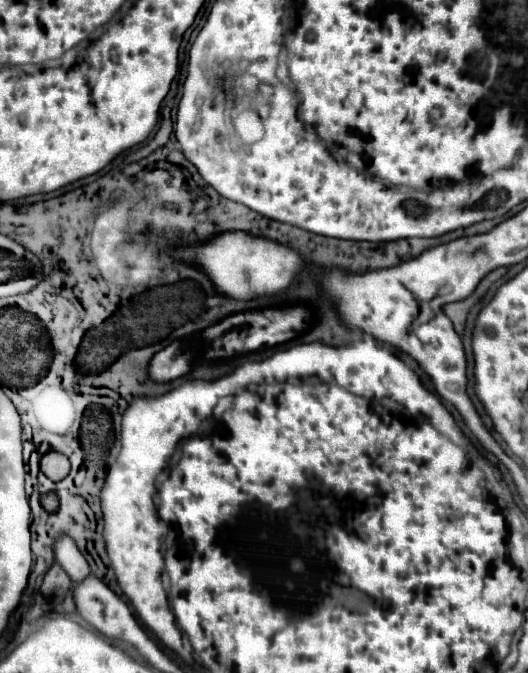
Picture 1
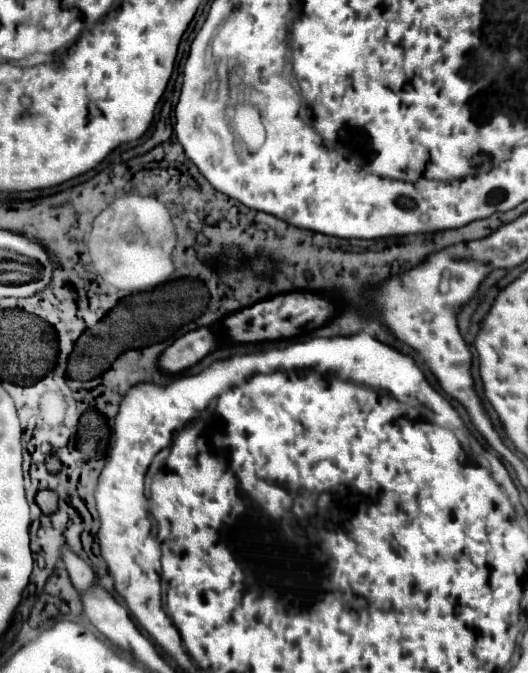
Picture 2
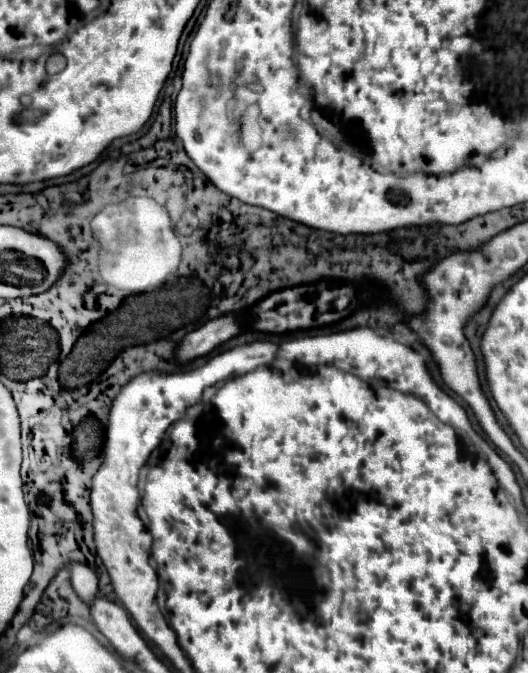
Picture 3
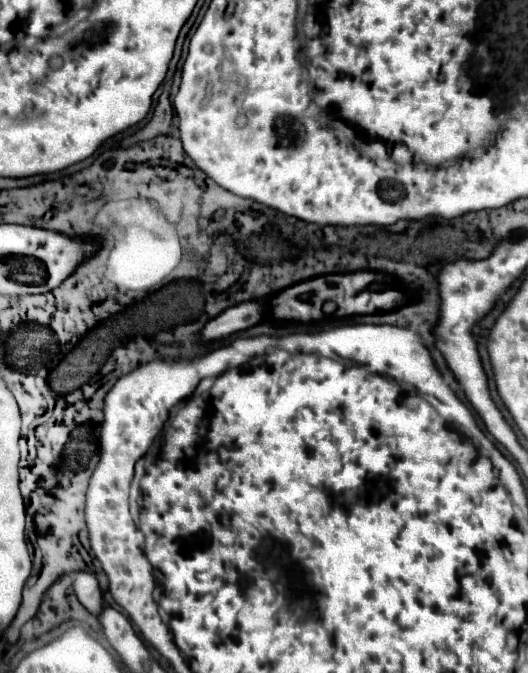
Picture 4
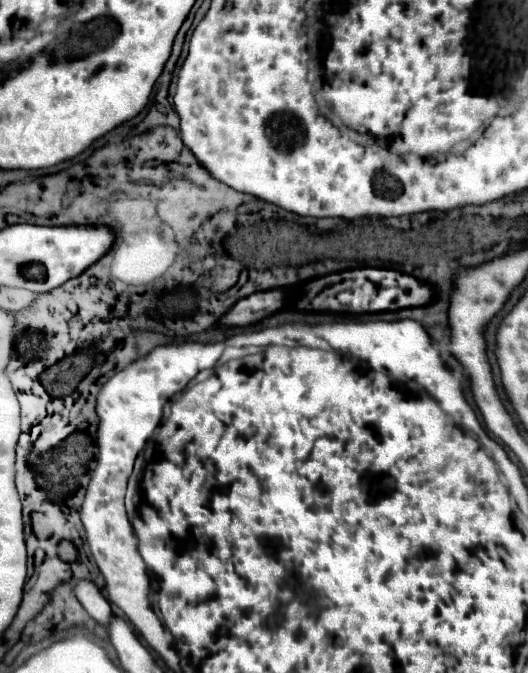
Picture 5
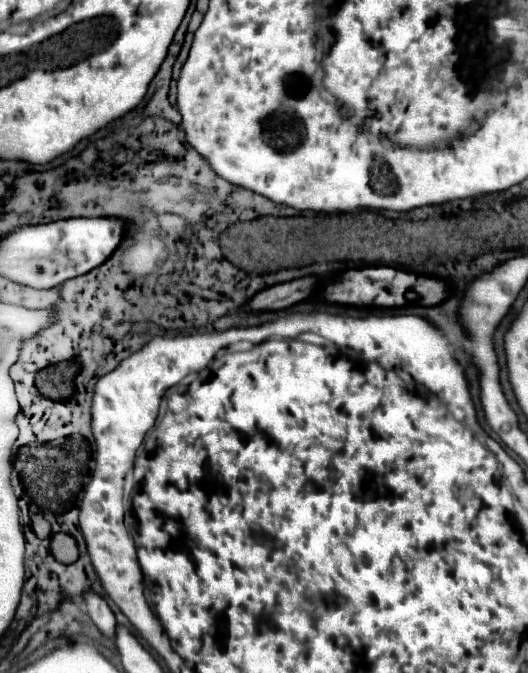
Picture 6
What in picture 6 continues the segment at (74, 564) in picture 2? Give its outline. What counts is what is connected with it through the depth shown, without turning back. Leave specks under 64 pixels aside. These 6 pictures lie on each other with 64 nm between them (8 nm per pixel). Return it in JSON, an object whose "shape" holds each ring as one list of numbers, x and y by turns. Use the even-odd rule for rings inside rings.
{"shape":[[88,592,84,596,84,602,86,602,86,612,90,614,92,622,102,630,102,634,106,638,114,638,116,636,116,628,118,628,118,622,112,614,112,610,108,608,108,604,94,592]]}

